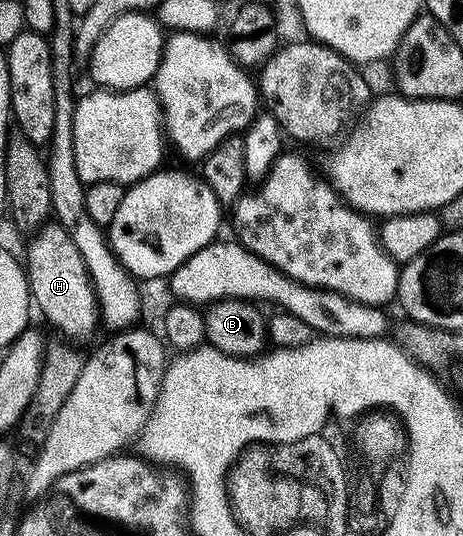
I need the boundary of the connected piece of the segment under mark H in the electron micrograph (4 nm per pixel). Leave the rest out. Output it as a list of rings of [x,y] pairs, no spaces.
[[[48,220],[30,235],[31,243],[27,246],[25,269],[27,282],[31,286],[31,297],[37,310],[47,317],[48,322],[61,330],[64,337],[71,340],[87,338],[100,325],[99,301],[95,298],[95,288],[91,284],[91,273],[85,268],[85,260],[81,260],[81,252],[77,252],[77,244],[73,244],[71,231],[66,230],[58,220]]]

